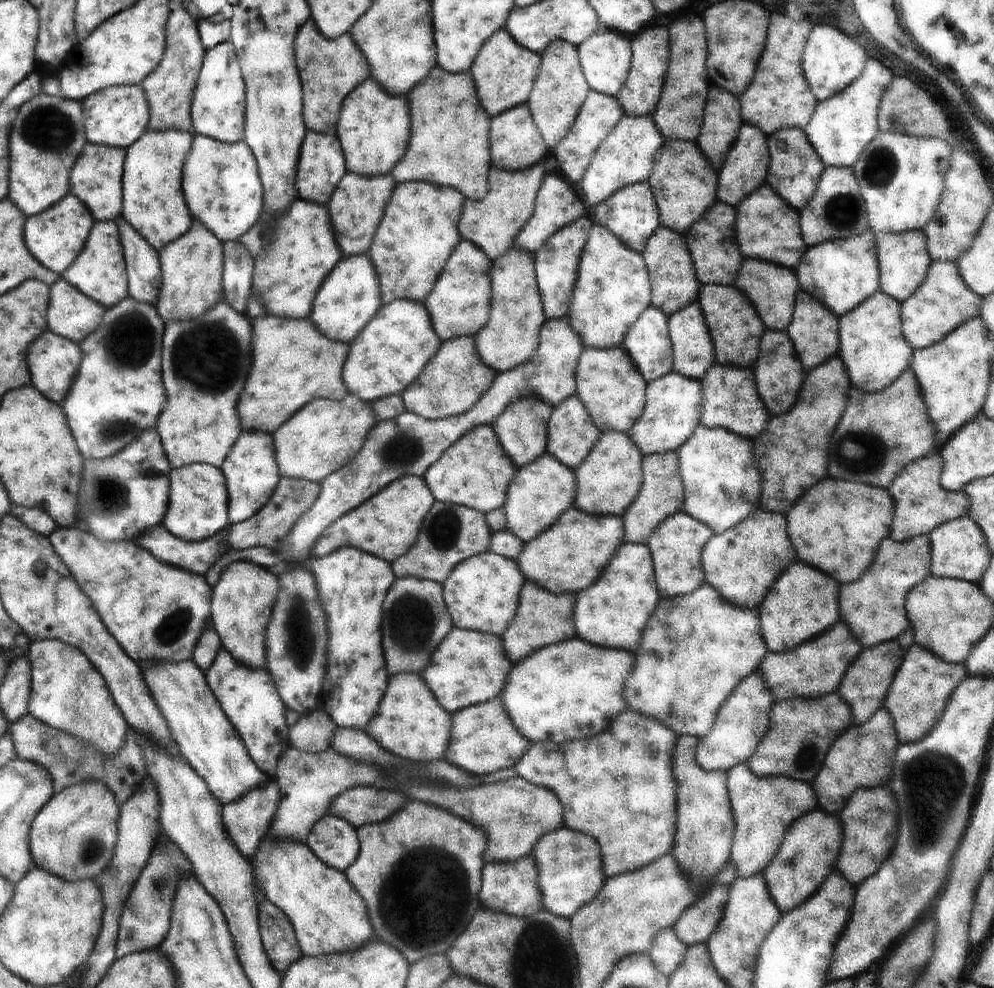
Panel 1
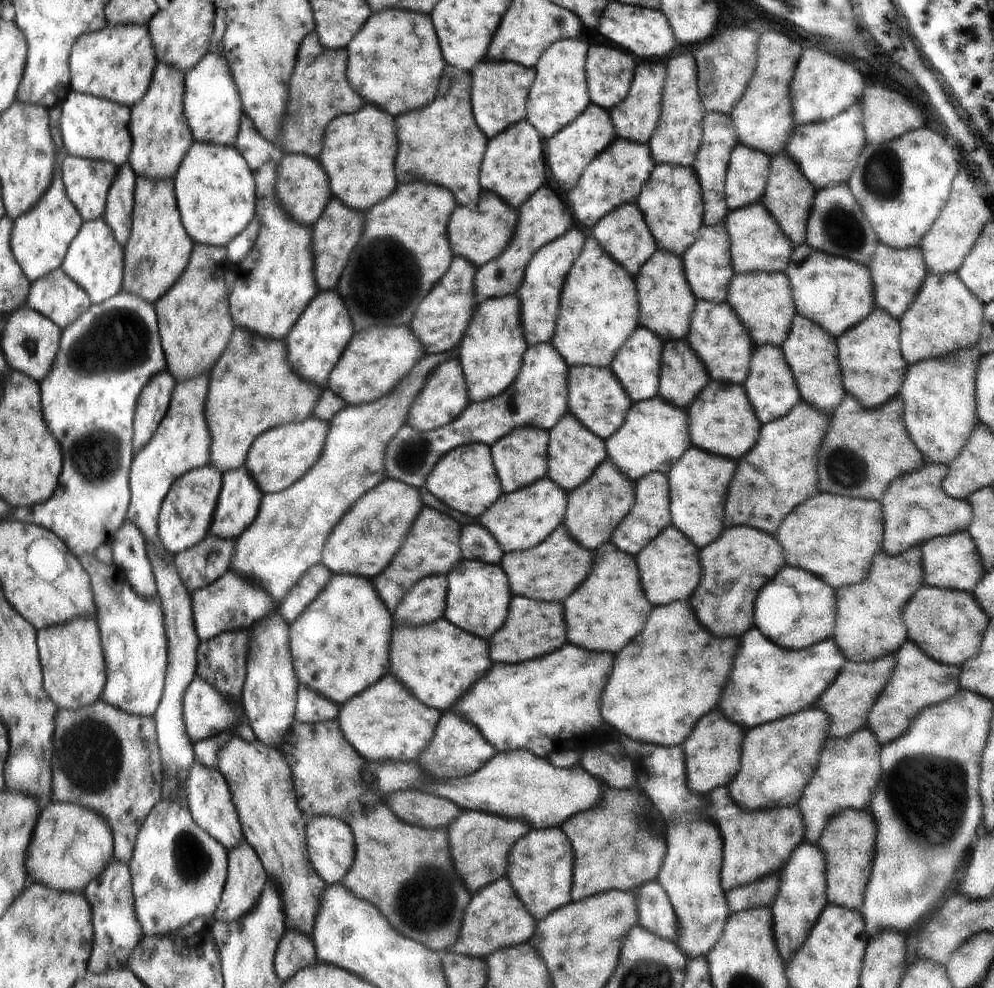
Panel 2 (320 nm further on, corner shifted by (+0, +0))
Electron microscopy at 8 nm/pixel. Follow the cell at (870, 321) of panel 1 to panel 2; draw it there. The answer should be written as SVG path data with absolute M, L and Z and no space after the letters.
M879 308L837 338L846 392L858 399L862 407L875 409L898 397L901 392L902 382L911 364L905 360L900 350L900 329L899 320Z

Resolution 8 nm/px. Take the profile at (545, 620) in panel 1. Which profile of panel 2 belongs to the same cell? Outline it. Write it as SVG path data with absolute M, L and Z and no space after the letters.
M514 597L514 606L509 606L510 622L505 622L506 626L502 626L502 630L498 629L498 634L494 633L489 638L490 656L493 663L514 664L532 659L540 658L544 654L553 653L555 650L561 649L562 646L568 644L568 628L565 622L565 606L562 603L554 601L539 601L526 597Z

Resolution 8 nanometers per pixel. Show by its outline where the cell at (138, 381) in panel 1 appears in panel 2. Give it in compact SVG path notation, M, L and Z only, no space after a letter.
M122 291L93 308L65 330L61 353L49 377L41 382L45 415L54 434L60 436L65 466L57 493L45 503L16 507L6 520L22 521L53 530L79 556L94 556L100 546L113 544L127 523L133 501L131 473L136 457L137 408L149 382L167 368L161 343L160 323L154 303L140 295Z

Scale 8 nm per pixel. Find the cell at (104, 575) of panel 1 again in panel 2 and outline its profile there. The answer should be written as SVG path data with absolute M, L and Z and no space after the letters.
M96 555L81 556L80 559L93 578L98 603L96 616L101 624L109 665L108 685L102 699L130 714L154 716L164 696L169 666L169 645L161 602L158 597L147 599L138 594L120 565L107 566Z

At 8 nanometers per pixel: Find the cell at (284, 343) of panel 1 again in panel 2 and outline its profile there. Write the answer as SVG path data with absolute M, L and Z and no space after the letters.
M240 327L234 328L228 348L208 375L209 430L214 430L214 462L209 464L222 474L245 466L249 449L261 433L312 416L324 389L302 379L292 370L285 341L262 339L260 335L256 338L252 331Z

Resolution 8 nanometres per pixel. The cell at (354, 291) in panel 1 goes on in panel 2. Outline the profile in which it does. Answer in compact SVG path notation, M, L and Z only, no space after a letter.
M318 290L317 296L300 320L293 326L292 332L285 338L288 354L288 362L292 370L296 371L302 379L313 383L316 387L326 387L329 374L336 368L337 362L344 356L345 349L354 337L355 328L353 326L351 314L338 290L322 291Z

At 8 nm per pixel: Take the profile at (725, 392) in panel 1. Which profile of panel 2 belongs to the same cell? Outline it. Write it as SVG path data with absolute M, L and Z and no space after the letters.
M709 380L702 392L686 409L692 446L713 455L722 455L739 461L758 440L760 422L756 410L743 385Z

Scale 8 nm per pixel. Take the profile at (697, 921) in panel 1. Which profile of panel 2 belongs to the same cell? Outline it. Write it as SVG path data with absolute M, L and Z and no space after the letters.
M781 872L770 873L749 885L742 885L728 891L728 903L732 912L745 911L758 907L771 907L776 900L781 883Z

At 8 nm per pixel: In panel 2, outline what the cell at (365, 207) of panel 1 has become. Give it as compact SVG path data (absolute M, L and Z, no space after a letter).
M332 197L324 216L312 227L313 250L318 250L318 290L334 291L340 284L341 274L365 230L365 212L355 211L340 199Z

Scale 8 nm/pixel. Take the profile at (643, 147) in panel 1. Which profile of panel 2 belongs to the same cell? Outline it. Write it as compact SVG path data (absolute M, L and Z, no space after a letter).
M617 138L604 153L600 153L586 166L582 173L582 186L575 186L569 192L570 206L580 224L592 228L602 217L621 208L626 203L640 200L640 190L650 178L656 166L649 146Z

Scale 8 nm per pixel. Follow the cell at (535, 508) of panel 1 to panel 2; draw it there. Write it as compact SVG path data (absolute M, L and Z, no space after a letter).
M548 476L513 493L502 493L490 510L476 519L496 539L504 553L532 549L552 536L566 510L566 494Z

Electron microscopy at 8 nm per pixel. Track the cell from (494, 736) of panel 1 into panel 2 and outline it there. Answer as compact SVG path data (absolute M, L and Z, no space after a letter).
M454 710L445 712L436 728L436 734L429 746L417 760L421 770L434 779L449 779L471 775L488 764L497 754L496 748L472 723Z

